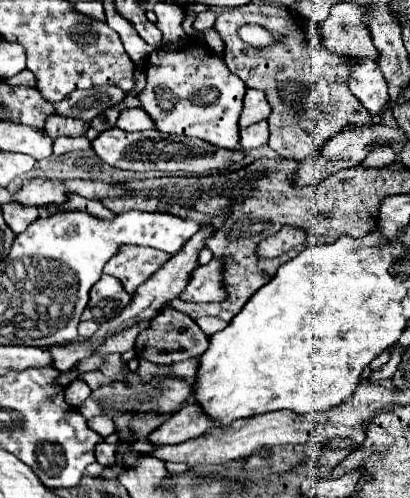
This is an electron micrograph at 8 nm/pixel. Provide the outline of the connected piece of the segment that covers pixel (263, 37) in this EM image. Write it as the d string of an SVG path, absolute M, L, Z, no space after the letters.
M242 26L240 36L242 36L244 42L248 42L248 44L256 48L269 46L274 42L272 34L266 28L260 28L260 26Z

